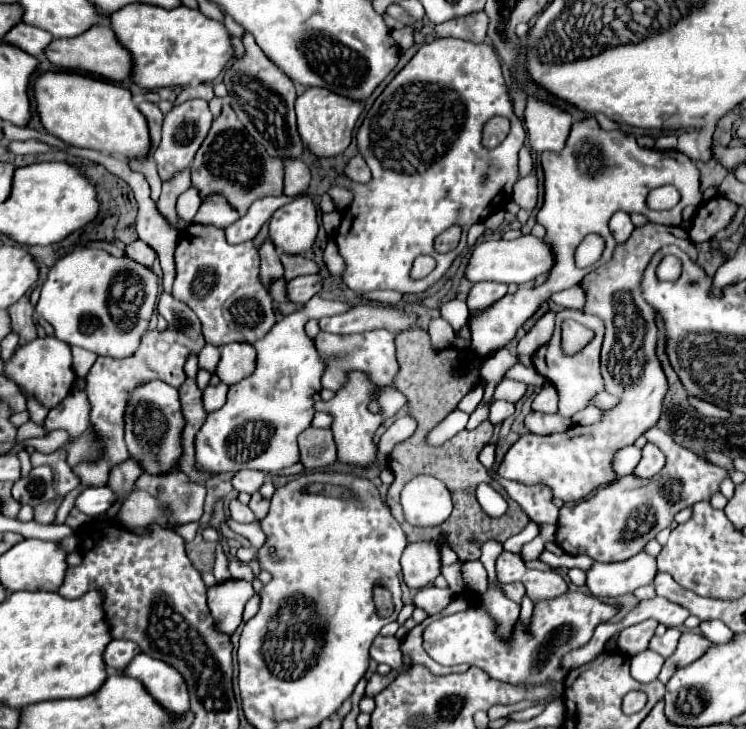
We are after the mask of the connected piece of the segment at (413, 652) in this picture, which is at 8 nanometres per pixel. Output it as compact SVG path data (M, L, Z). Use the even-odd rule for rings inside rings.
M431 616L425 618L421 624L417 624L413 630L409 630L409 634L401 640L403 656L409 656L411 664L421 664L437 676L445 676L445 674L453 674L453 672L465 672L469 668L465 664L461 664L461 666L441 666L441 664L437 664L435 660L429 658L429 654L423 650L423 638L421 638L427 624L431 624Z

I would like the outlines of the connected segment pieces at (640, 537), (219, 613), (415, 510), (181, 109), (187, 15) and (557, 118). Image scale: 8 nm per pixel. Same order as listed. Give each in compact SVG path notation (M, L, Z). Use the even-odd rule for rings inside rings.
M656 426L647 430L644 436L664 452L666 464L663 470L649 480L635 480L633 476L619 478L581 502L565 504L559 510L555 534L555 542L563 552L571 556L585 554L595 562L621 562L631 558L641 552L659 530L671 526L673 516L679 510L701 500L711 500L711 496L719 492L719 484L729 478L725 468L709 462L703 456L697 456L695 452L689 452L687 448L681 448L667 432ZM645 506L653 512L645 512Z
M227 580L207 590L207 600L215 624L221 632L233 634L241 624L241 614L247 600L253 596L251 582L245 580Z
M425 474L417 475L404 486L400 504L405 520L418 527L439 526L451 514L449 490L443 482Z
M187 100L179 106L173 106L173 110L163 120L163 140L153 154L161 180L171 178L177 170L183 170L191 164L195 152L199 150L201 142L205 140L205 136L211 128L211 122L213 122L213 116L211 116L205 100Z
M127 4L109 14L109 24L121 46L131 54L133 66L127 80L143 90L187 86L193 80L211 82L233 56L227 28L187 6L165 10L151 4Z
M531 98L525 108L525 126L529 136L529 148L537 154L543 150L561 152L569 138L571 130L571 114L559 110L553 104L545 104L541 100Z

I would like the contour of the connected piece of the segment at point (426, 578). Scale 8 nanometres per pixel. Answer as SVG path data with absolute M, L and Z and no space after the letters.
M409 542L401 556L403 580L409 588L429 586L441 574L441 548L437 542Z

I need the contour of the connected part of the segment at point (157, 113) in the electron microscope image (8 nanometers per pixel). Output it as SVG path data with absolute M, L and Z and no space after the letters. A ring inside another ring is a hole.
M141 102L139 110L143 112L143 116L149 122L149 130L151 130L153 142L159 142L159 138L161 138L161 110L155 104L151 104L151 102Z

